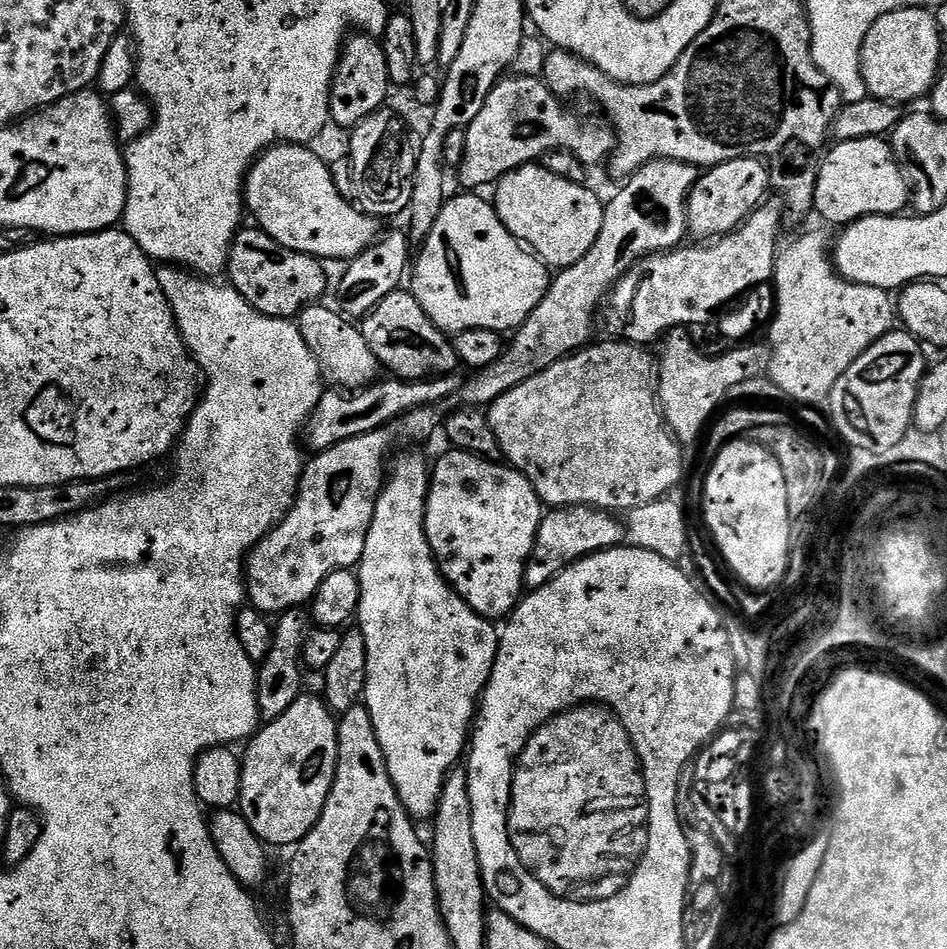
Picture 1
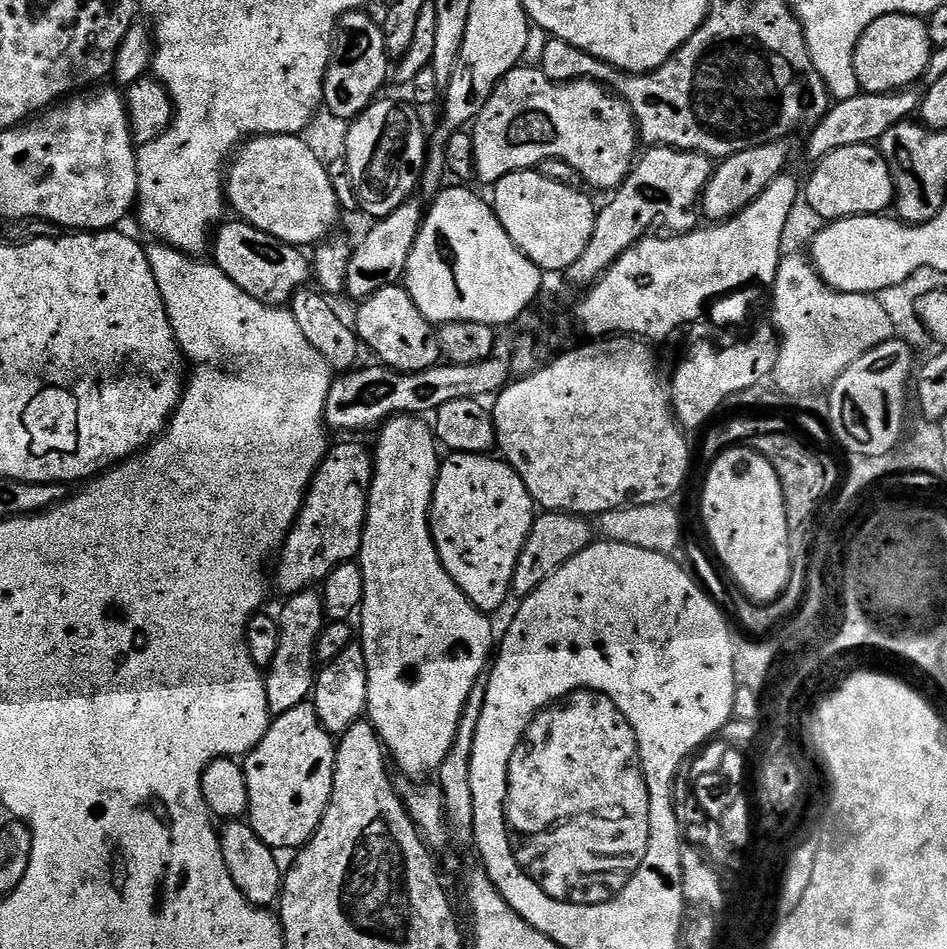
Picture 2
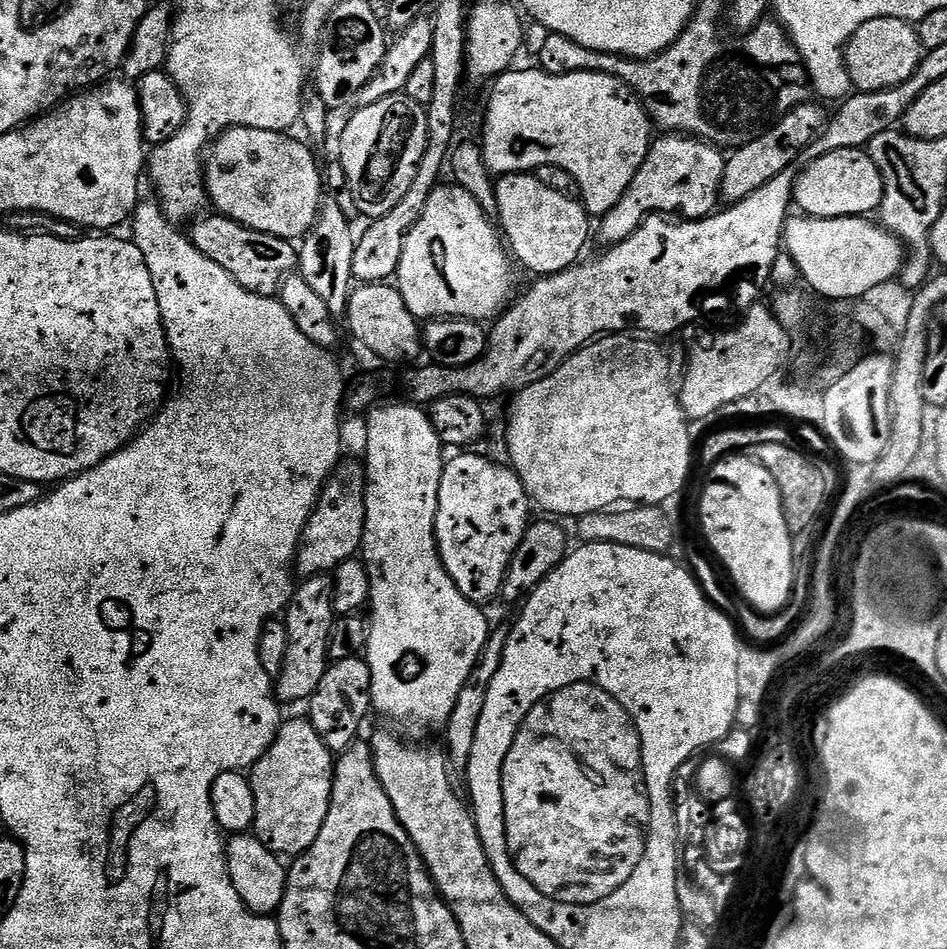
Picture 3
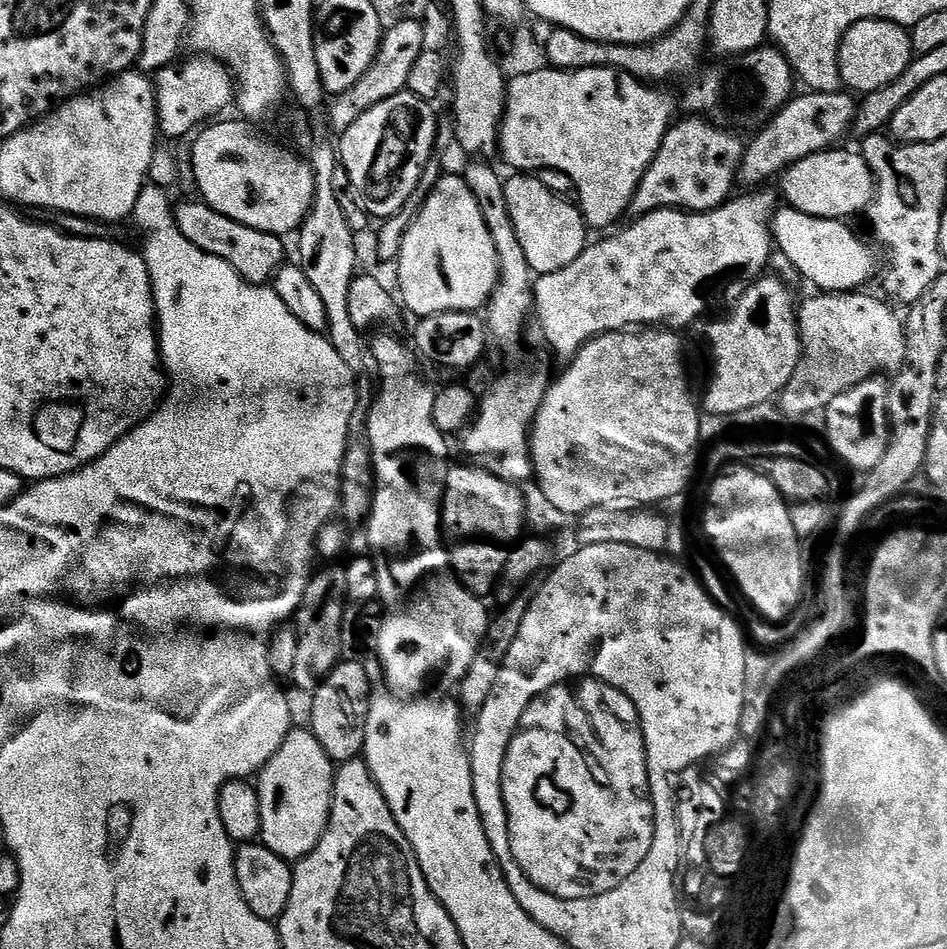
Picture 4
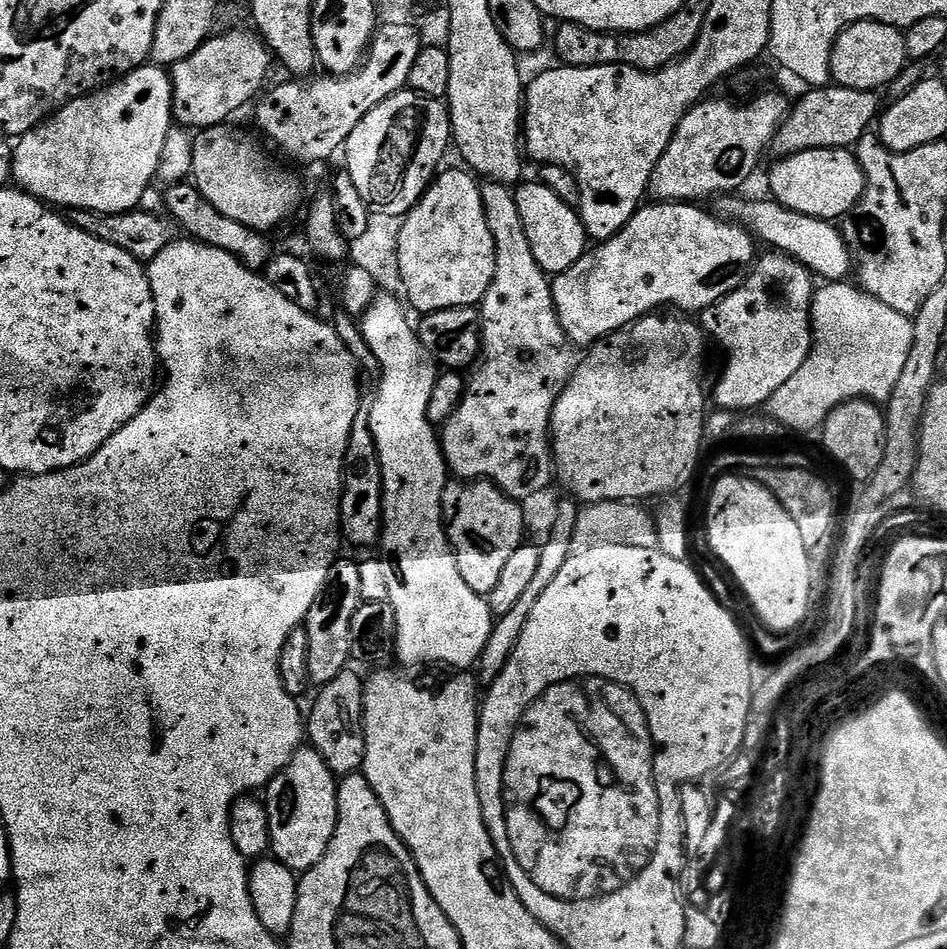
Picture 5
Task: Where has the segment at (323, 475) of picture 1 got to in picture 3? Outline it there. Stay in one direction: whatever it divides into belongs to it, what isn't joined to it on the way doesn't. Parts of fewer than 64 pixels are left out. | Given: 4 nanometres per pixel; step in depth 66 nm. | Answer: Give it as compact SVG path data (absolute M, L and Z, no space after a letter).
M347 462L341 463L332 479L324 485L324 492L304 528L304 538L296 554L295 571L301 577L335 573L339 564L353 559L361 551L364 542L365 487L365 469Z

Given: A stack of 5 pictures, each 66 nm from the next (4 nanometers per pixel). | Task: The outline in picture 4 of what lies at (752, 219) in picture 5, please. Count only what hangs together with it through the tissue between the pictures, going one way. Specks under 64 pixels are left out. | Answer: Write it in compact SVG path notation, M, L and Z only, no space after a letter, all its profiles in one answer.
M780 206L770 221L775 247L821 293L855 293L876 272L876 256L847 228L844 220L807 216L796 208Z

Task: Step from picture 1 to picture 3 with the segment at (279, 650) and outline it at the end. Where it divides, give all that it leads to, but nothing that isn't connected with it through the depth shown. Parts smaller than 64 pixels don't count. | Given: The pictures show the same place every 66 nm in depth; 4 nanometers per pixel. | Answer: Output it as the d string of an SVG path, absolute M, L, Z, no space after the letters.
M325 574L301 579L295 585L290 602L282 613L282 619L286 634L290 634L290 646L286 648L286 662L282 664L279 676L275 677L274 691L285 705L292 704L295 700L308 702L318 690L330 663L330 634L338 619L334 610L333 577Z

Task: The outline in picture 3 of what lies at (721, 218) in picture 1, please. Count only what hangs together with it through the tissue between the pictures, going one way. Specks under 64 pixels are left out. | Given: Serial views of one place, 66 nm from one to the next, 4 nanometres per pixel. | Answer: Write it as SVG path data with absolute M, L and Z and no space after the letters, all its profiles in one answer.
M820 102L799 104L794 110L790 110L781 120L776 121L768 131L762 133L754 142L744 144L735 149L725 159L724 173L722 174L722 186L720 187L720 199L725 205L737 204L750 194L754 194L766 182L778 178L782 170L793 167L796 159L810 146L813 140L824 131L830 119L829 109Z

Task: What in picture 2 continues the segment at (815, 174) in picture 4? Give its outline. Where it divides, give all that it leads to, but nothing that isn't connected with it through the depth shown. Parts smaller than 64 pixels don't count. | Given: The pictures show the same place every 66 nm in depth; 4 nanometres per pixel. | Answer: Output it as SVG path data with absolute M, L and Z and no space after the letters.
M871 144L862 146L846 146L842 150L834 150L829 156L824 157L815 165L816 173L806 180L806 200L820 216L825 216L825 221L843 220L845 216L867 216L880 214L891 209L894 204L896 191L892 185L892 175L886 166L886 158L880 153L879 147Z

